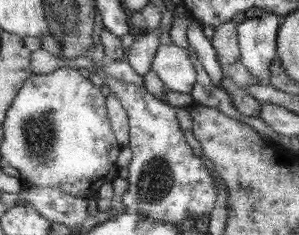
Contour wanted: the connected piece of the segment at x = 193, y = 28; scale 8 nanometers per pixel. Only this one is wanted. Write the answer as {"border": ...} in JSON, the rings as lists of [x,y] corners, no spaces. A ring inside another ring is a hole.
{"border":[[[191,18],[187,29],[188,45],[196,53],[197,59],[207,71],[211,82],[219,87],[220,81],[224,79],[224,72],[220,68],[220,61],[212,42],[202,31],[203,26],[198,20]]]}

